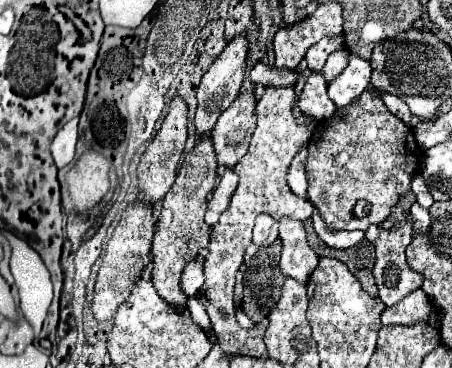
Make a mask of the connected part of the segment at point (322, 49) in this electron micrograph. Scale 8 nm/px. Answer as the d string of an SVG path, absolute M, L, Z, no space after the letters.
M336 35L336 37L328 37L328 39L320 39L320 43L312 45L306 53L306 63L308 63L308 69L310 71L322 71L324 63L326 63L326 57L334 51L342 51L346 45L344 45L344 37L342 35Z

